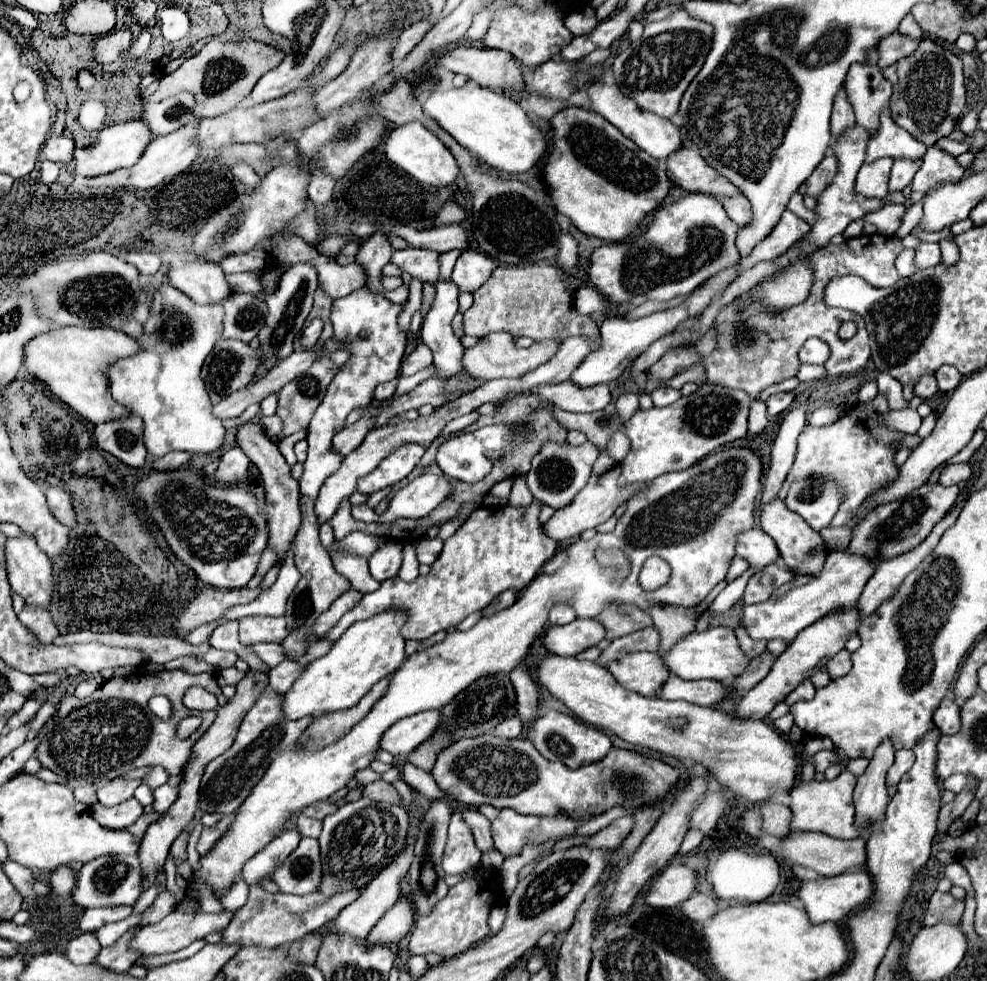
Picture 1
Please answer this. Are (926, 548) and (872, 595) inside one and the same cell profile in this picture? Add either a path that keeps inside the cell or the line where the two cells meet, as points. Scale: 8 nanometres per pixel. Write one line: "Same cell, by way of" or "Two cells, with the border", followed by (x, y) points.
Same cell, by way of (873, 596)

